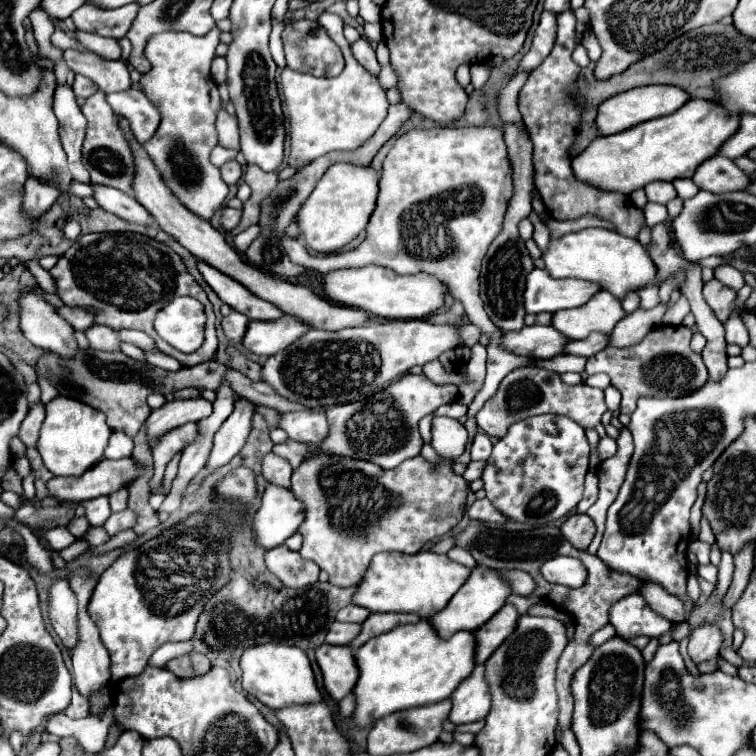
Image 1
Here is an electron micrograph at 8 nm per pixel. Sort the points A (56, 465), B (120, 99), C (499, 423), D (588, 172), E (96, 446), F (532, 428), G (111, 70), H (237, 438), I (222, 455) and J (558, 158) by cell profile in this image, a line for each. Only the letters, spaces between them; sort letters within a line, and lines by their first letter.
A E
B
C
D
F
G
H I
J

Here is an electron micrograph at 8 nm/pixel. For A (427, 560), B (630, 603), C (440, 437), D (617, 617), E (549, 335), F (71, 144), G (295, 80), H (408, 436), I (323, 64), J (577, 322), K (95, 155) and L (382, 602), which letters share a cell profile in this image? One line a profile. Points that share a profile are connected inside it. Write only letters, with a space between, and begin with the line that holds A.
A L
B D
C
E
F
G
H
I
J
K

